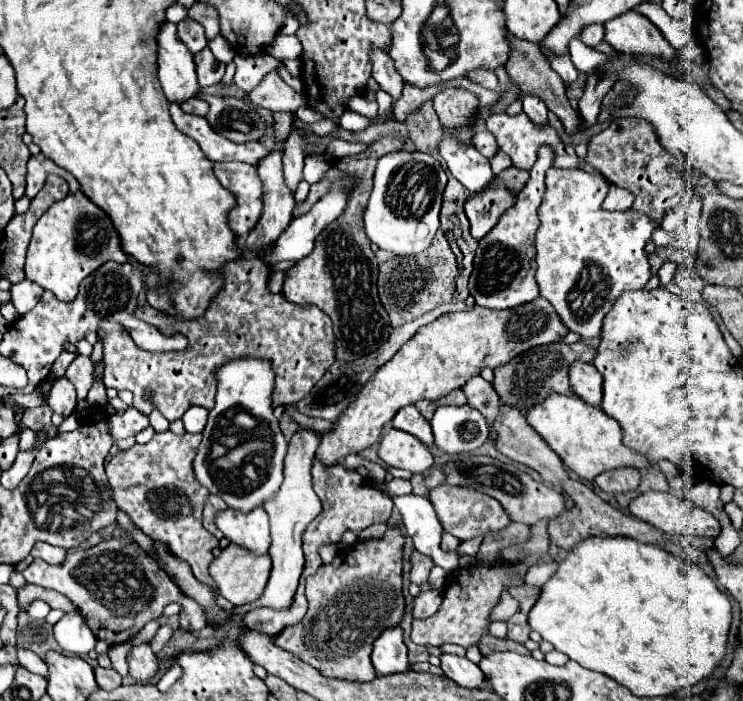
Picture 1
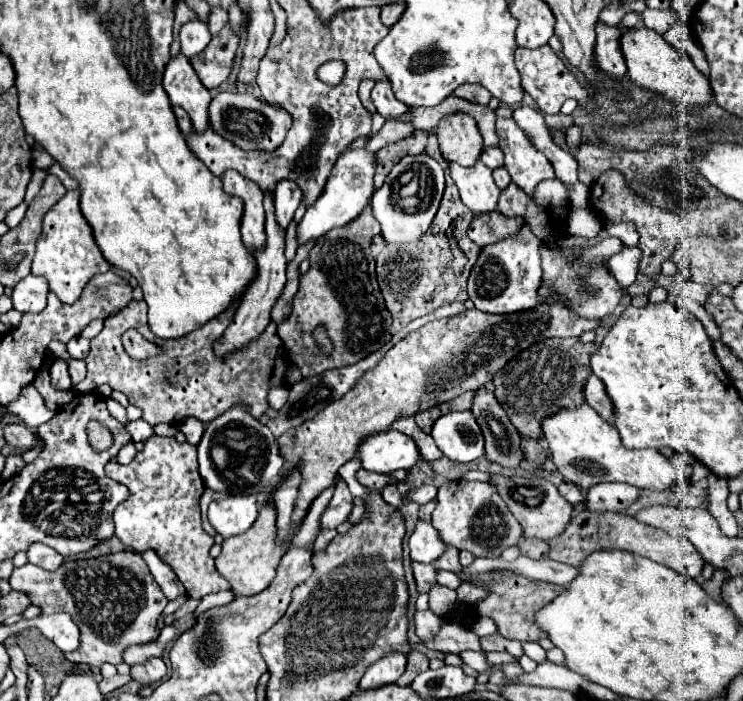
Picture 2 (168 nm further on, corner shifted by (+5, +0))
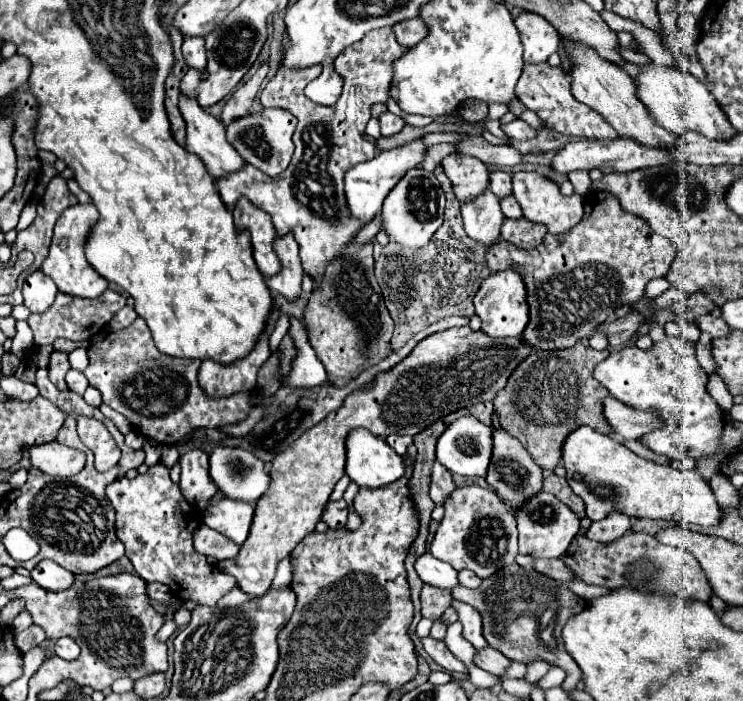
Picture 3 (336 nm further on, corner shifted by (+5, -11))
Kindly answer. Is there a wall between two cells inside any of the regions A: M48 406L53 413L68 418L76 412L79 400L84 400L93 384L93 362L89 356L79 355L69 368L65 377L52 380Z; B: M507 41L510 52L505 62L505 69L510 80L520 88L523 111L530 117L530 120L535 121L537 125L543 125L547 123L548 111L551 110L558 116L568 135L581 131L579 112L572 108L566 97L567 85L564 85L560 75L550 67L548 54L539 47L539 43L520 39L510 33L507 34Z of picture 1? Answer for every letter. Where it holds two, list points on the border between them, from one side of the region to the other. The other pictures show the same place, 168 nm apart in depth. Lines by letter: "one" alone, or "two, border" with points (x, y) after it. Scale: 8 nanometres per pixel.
A: two, border (65, 376), (73, 385), (79, 399)
B: two, border (521, 95), (526, 92), (535, 93), (548, 110)

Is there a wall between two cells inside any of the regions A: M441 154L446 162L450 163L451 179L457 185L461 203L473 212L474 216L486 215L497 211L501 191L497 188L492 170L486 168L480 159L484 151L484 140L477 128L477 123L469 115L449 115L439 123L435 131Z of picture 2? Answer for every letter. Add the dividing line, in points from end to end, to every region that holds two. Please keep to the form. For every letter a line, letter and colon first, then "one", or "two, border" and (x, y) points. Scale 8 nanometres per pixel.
A: two, border (479, 158), (472, 166), (450, 163)

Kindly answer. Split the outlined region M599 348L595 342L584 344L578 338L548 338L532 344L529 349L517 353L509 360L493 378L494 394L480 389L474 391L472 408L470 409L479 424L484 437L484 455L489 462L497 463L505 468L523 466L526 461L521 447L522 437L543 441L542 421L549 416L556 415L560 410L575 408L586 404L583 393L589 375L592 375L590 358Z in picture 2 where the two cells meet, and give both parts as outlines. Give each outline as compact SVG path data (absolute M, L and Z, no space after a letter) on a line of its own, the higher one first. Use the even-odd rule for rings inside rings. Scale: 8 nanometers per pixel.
M548 338L532 344L529 349L517 353L509 360L493 378L495 386L494 396L507 413L507 417L515 425L522 437L543 441L542 421L549 416L556 415L560 410L575 408L586 404L583 393L589 375L592 375L590 358L599 348L595 342L584 344L578 338Z
M485 389L474 391L470 411L482 430L487 460L505 468L523 466L526 457L521 447L522 436L494 394Z

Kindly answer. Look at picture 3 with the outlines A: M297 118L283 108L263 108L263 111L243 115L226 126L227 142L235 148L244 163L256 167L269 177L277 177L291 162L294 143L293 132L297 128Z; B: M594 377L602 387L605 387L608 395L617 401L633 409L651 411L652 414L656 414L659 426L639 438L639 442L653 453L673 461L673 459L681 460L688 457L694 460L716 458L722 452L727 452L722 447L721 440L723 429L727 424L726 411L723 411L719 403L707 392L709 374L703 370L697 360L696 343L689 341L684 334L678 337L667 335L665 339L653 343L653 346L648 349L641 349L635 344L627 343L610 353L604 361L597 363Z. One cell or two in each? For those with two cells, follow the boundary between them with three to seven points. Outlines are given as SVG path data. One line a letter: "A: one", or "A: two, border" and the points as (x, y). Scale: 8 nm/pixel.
A: one
B: one

